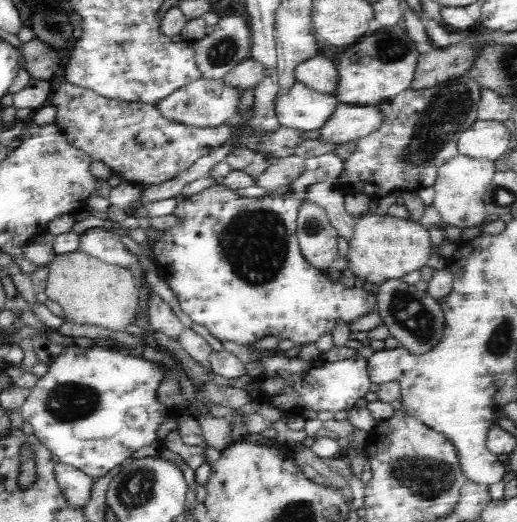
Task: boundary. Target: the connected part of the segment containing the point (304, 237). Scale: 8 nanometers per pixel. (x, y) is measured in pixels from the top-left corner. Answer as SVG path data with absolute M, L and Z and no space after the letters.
M303 201L298 215L297 240L306 263L316 271L325 272L334 263L338 250L337 230L327 213Z

